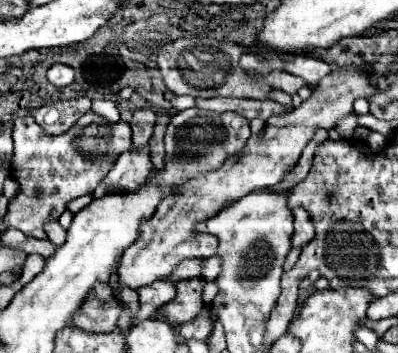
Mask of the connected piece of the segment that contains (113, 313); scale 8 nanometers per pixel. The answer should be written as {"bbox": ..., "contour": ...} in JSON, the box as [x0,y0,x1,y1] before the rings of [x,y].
{"bbox":[74,283,124,333],"contour":[[[96,283],[84,307],[76,313],[74,325],[92,333],[110,333],[112,329],[116,329],[116,321],[122,311],[124,305],[116,297],[112,297],[110,285]]]}

